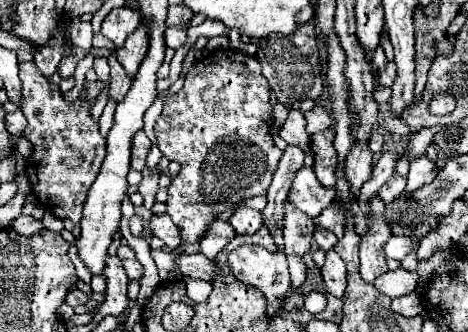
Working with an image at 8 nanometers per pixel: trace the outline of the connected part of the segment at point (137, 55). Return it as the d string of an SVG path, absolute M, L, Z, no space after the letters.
M143 25L133 35L129 35L129 39L125 41L123 47L119 47L115 51L117 59L121 61L121 65L129 77L135 77L145 53L147 53L147 31Z

